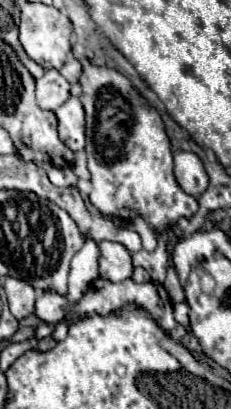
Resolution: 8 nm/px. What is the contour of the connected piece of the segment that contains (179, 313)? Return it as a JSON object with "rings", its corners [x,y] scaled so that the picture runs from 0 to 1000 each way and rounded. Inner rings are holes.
{"rings":[[[805,738],[749,746],[753,778],[797,800],[818,797],[818,748]]]}

